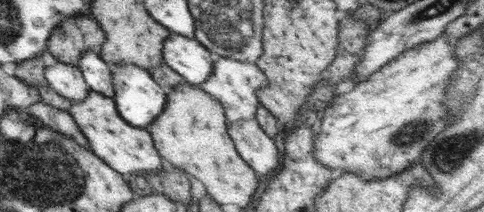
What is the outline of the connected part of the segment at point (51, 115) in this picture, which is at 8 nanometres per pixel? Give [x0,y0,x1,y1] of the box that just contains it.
[29,101,91,150]

